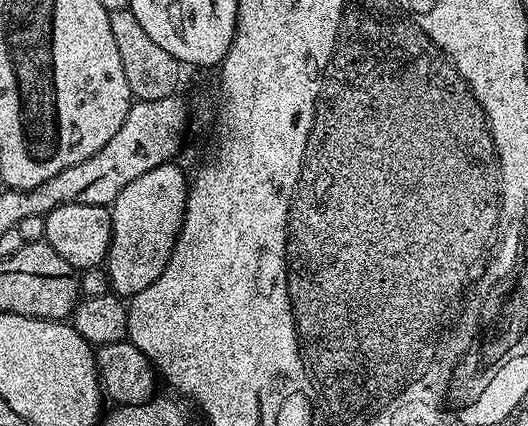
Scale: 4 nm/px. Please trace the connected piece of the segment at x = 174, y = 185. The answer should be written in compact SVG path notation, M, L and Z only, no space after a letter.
M178 163L152 167L148 175L132 179L109 206L112 219L110 250L106 253L104 268L111 290L122 299L135 297L144 287L152 287L164 271L174 250L182 220L186 218L188 177L182 174Z

